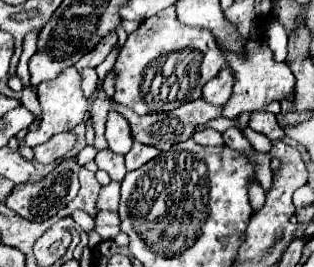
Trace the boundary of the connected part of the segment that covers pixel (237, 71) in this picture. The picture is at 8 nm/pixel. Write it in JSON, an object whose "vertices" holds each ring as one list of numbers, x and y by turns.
{"vertices":[[249,40,241,54,229,52,229,50,223,50,223,48,221,48,221,52,225,54,225,60,227,60,227,64,229,64,231,72,233,72,233,78,235,78,233,94,231,94,229,102,223,106,223,118,237,118,241,112,247,112,247,110,249,112,261,110,269,102,281,100,287,94,293,94,295,76,291,74,289,66,285,62,279,64,279,62,273,60,273,52,269,50,269,46,265,42]]}

